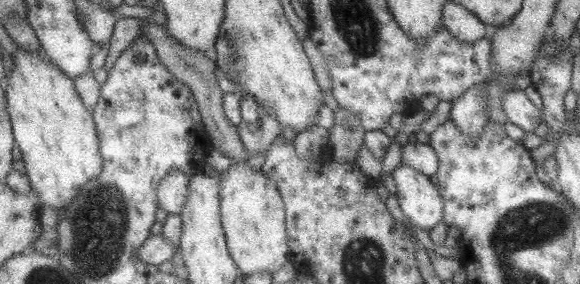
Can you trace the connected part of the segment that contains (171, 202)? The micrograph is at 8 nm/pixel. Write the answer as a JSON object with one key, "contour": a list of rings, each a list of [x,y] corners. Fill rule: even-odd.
{"contour":[[[178,168],[171,169],[157,187],[161,209],[169,214],[180,214],[189,196],[191,177]]]}

